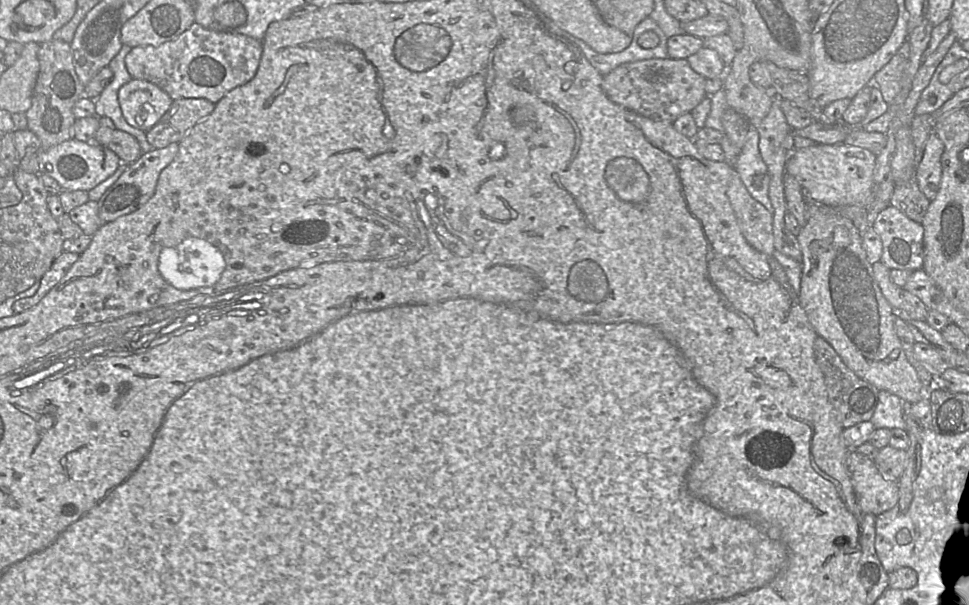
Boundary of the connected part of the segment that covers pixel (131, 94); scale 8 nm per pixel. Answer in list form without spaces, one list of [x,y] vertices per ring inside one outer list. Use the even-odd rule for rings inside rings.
[[[131,79],[119,89],[118,102],[126,122],[147,132],[169,110],[173,99],[151,82]]]

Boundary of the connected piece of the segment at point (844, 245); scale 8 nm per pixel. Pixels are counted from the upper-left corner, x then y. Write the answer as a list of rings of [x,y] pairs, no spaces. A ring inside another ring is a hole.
[[[807,202],[807,222],[797,235],[802,254],[799,302],[818,336],[834,348],[844,364],[855,375],[872,384],[879,391],[888,391],[906,403],[914,404],[927,397],[926,389],[906,358],[895,331],[896,316],[876,281],[862,239],[853,222],[839,215],[835,208]]]

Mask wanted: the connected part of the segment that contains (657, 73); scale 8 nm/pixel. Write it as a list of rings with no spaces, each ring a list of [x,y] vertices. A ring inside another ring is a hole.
[[[653,58],[619,65],[603,76],[602,89],[612,102],[628,110],[655,121],[673,123],[707,97],[705,81],[686,59]]]

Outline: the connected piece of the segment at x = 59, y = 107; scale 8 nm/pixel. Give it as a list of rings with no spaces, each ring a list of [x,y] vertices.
[[[51,39],[40,44],[38,50],[40,70],[32,94],[32,105],[25,112],[28,129],[41,141],[42,150],[47,150],[73,137],[73,114],[75,103],[84,96],[84,87],[74,68],[71,45],[62,40]]]

